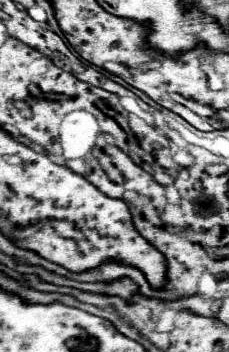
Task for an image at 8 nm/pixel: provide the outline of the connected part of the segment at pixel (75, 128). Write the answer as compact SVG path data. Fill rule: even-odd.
M83 110L73 111L65 116L59 135L63 154L61 158L50 156L54 163L63 165L66 160L85 157L95 146L101 127L107 127L107 132L112 136L127 137L112 118L100 110L98 112L97 117Z

